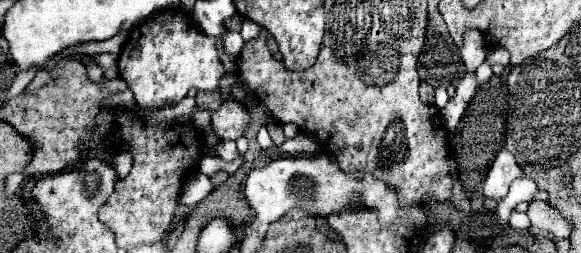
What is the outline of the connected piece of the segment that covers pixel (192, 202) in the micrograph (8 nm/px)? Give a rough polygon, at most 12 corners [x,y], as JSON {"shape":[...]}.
{"shape":[[210,177],[186,179],[180,203],[196,207],[210,191]]}

